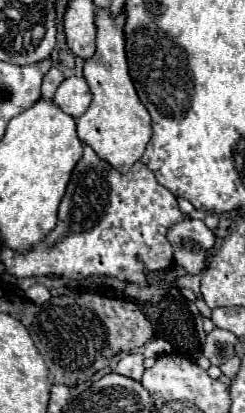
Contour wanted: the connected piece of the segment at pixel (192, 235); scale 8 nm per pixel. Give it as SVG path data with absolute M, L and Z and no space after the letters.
M187 219L173 225L167 233L167 239L173 245L175 261L187 273L197 275L205 269L211 249L215 245L215 235L201 219Z

